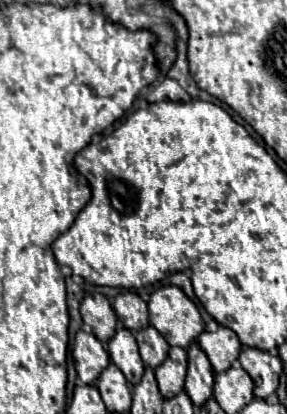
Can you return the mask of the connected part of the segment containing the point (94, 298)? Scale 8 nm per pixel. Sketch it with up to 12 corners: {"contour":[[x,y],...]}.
{"contour":[[102,293],[80,303],[84,323],[100,341],[116,329],[116,313]]}

